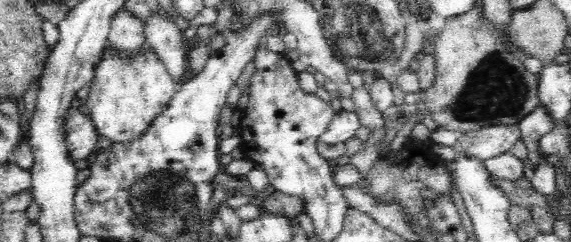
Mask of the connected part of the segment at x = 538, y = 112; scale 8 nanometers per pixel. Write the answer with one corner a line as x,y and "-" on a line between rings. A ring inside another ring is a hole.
541,103
518,125
521,139
526,143
529,161
534,167
545,159
541,154
540,139
553,129
553,119

